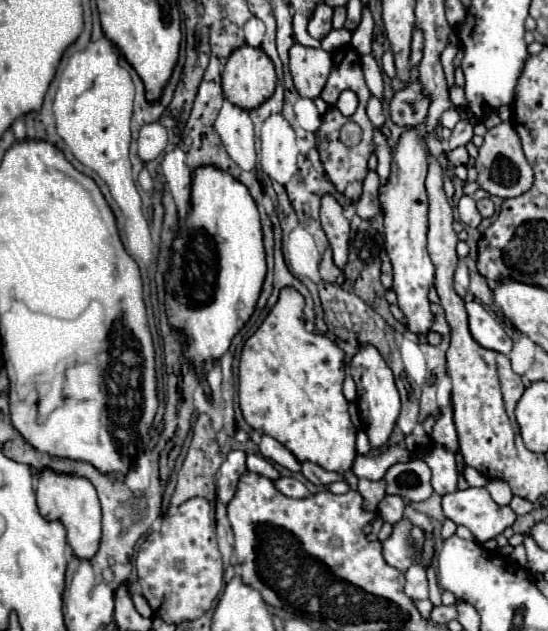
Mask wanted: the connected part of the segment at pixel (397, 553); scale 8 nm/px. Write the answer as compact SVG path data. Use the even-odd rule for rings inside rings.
M403 518L399 524L393 526L391 536L383 542L383 556L387 564L399 568L401 572L407 572L407 568L421 556L421 550L415 550L413 546L409 546L411 526L413 524L407 518Z

